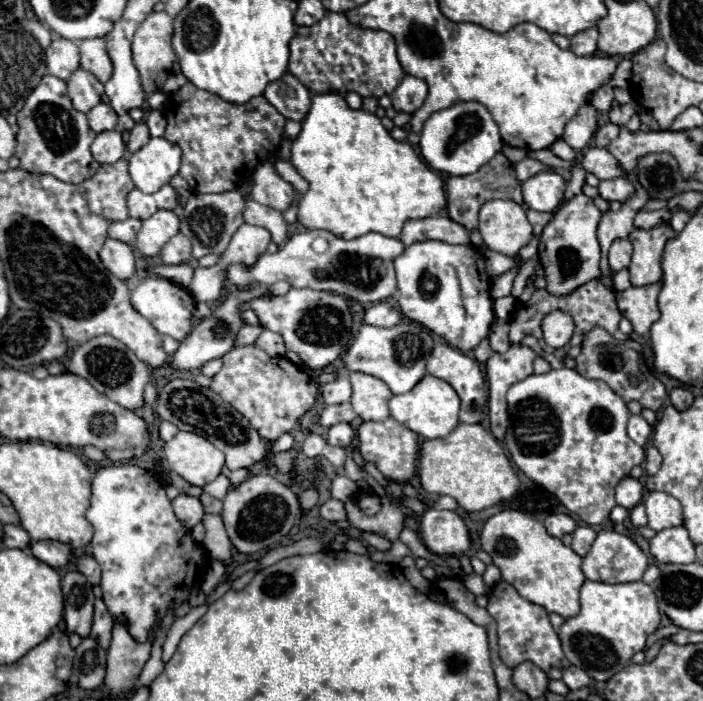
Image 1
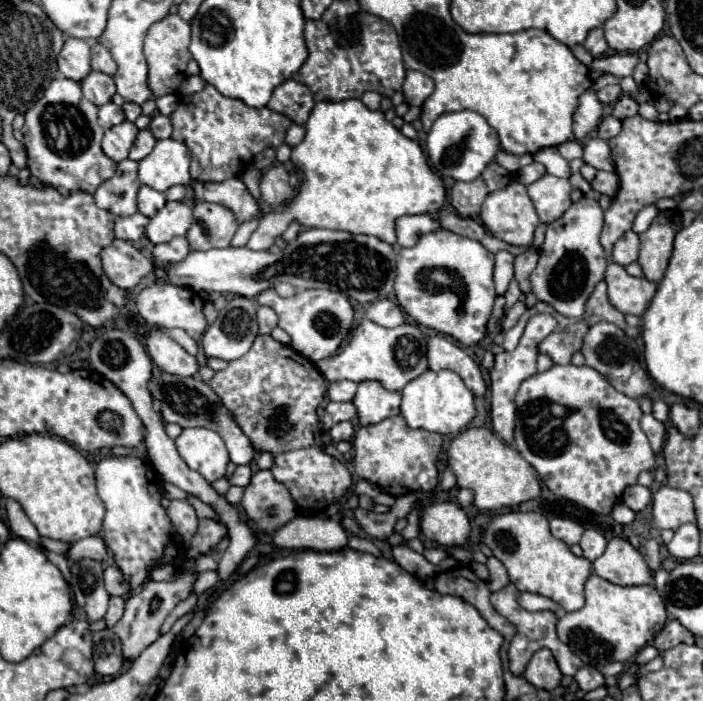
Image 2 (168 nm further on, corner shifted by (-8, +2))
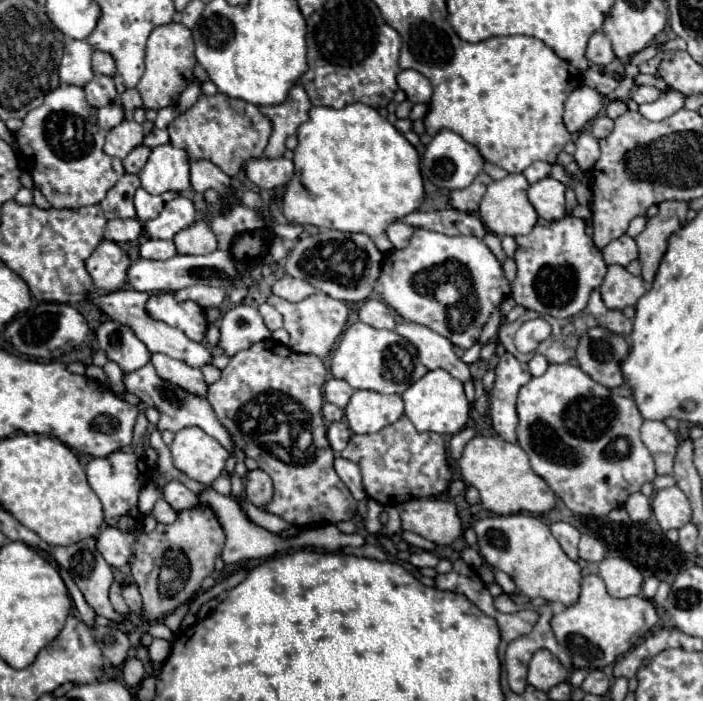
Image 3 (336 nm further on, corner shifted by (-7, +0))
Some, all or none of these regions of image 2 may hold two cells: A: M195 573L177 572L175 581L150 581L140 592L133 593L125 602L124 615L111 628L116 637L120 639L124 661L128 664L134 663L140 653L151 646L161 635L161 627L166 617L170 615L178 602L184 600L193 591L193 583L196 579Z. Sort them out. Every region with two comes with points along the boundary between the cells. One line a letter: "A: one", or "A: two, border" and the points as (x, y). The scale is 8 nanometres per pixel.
A: one

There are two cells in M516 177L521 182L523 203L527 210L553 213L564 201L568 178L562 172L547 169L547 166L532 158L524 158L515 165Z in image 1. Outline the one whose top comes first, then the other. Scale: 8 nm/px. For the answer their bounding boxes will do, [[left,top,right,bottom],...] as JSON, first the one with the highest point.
[[515,157,547,183],[521,169,568,213]]

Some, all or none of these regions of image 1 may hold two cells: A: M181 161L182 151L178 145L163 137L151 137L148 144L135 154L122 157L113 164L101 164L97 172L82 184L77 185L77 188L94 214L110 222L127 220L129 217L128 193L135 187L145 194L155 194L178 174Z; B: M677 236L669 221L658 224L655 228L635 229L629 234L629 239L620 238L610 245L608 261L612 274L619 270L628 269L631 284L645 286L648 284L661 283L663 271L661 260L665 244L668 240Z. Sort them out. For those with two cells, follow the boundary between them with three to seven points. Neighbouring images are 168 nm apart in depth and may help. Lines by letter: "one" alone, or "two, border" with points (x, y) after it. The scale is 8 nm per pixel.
A: two, border (128, 156), (129, 177), (135, 186)
B: two, border (629, 239), (632, 252), (628, 268)

